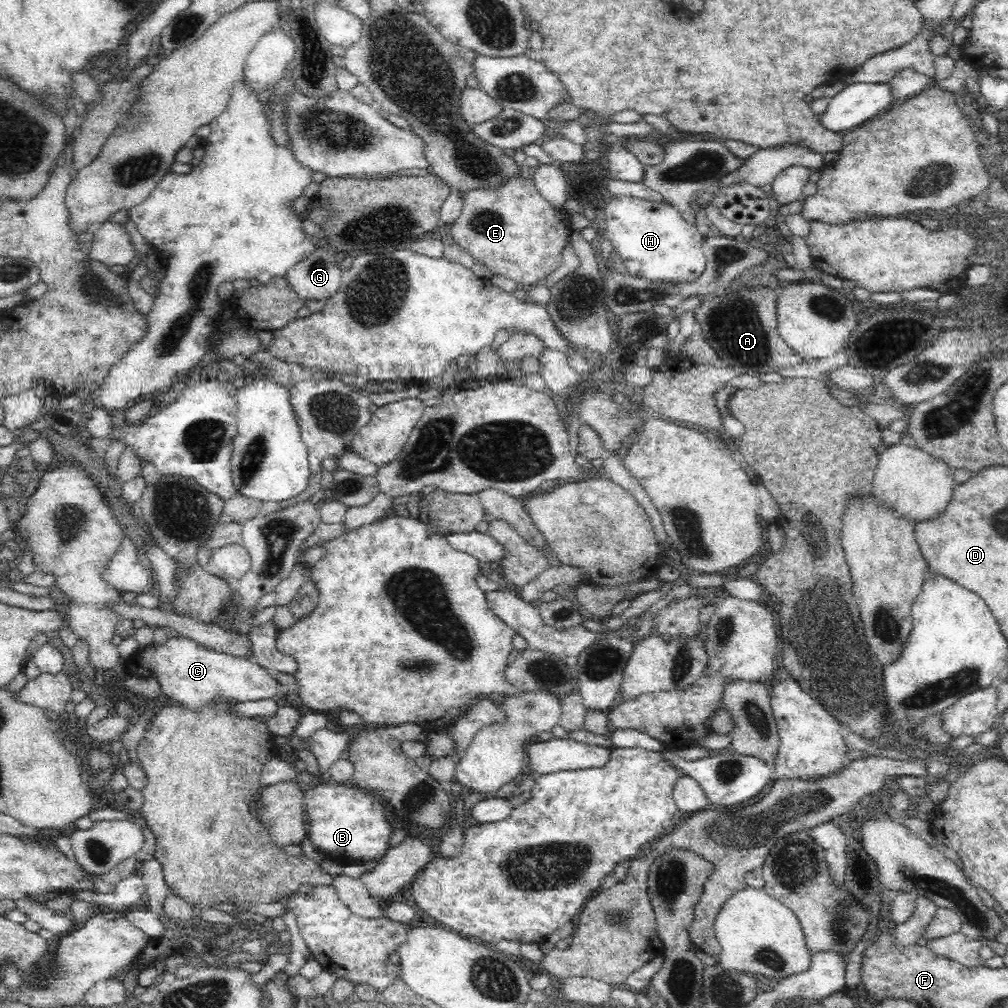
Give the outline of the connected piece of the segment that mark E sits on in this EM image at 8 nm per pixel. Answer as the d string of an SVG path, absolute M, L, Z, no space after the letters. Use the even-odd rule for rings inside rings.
M532 175L516 176L496 190L472 190L464 197L460 217L451 226L451 235L456 244L466 249L476 262L490 269L492 275L512 279L520 287L528 288L543 282L562 264L562 251L569 244L568 213L556 213L536 190Z

